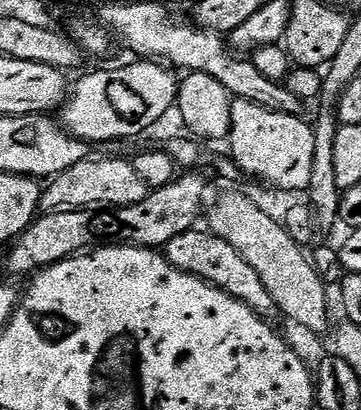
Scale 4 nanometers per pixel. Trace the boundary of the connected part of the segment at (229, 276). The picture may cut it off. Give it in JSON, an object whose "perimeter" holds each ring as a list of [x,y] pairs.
{"perimeter":[[[193,229],[186,233],[178,233],[174,241],[164,246],[162,254],[170,261],[170,265],[174,265],[180,271],[196,275],[208,283],[213,283],[230,297],[243,301],[254,313],[265,317],[275,316],[277,309],[274,297],[270,297],[266,285],[262,285],[262,277],[258,277],[254,265],[250,265],[250,261],[246,261],[246,257],[242,257],[242,253],[234,249],[234,245],[222,241],[218,236],[213,235],[211,230],[200,230]]]}

